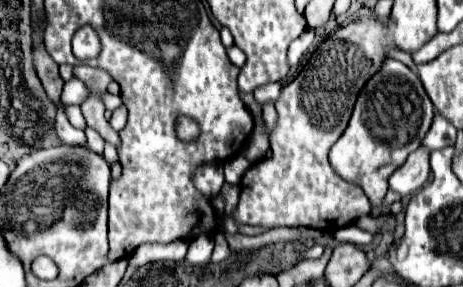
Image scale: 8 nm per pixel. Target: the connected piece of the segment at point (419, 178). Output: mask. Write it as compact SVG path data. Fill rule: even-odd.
M419 146L409 154L405 164L393 172L389 178L389 188L397 190L401 196L415 194L427 182L429 172L429 150L425 146Z

